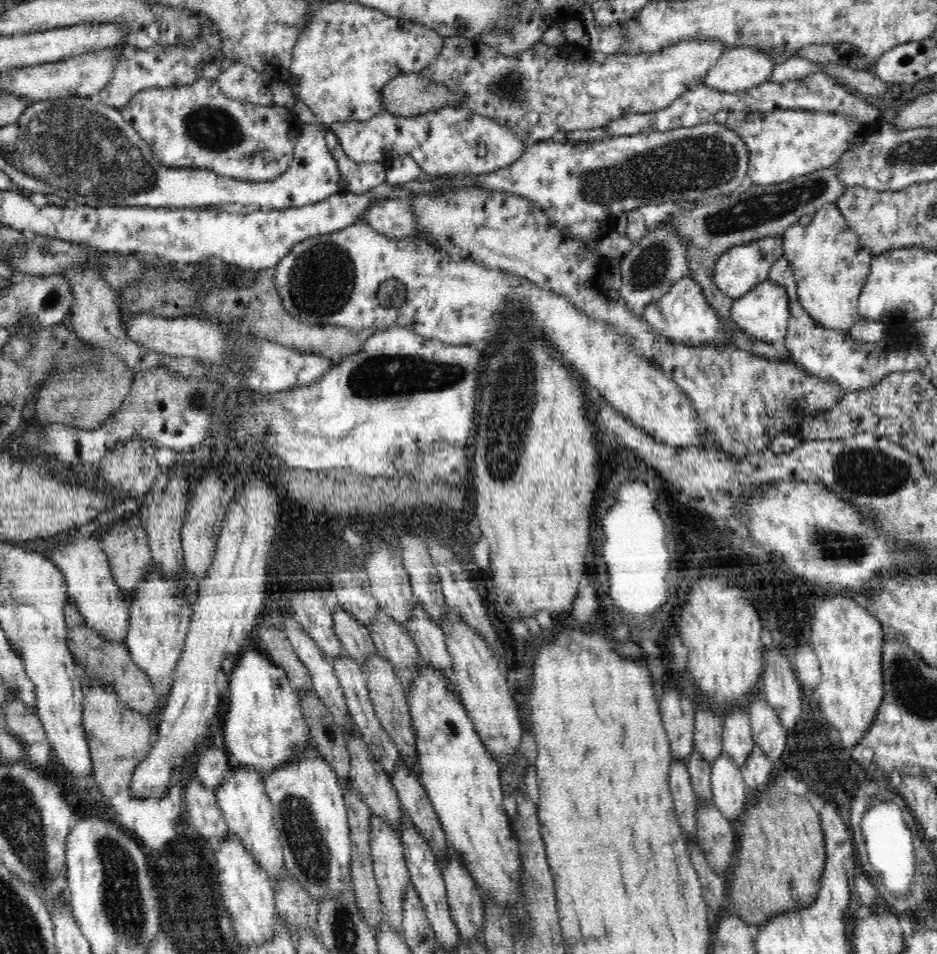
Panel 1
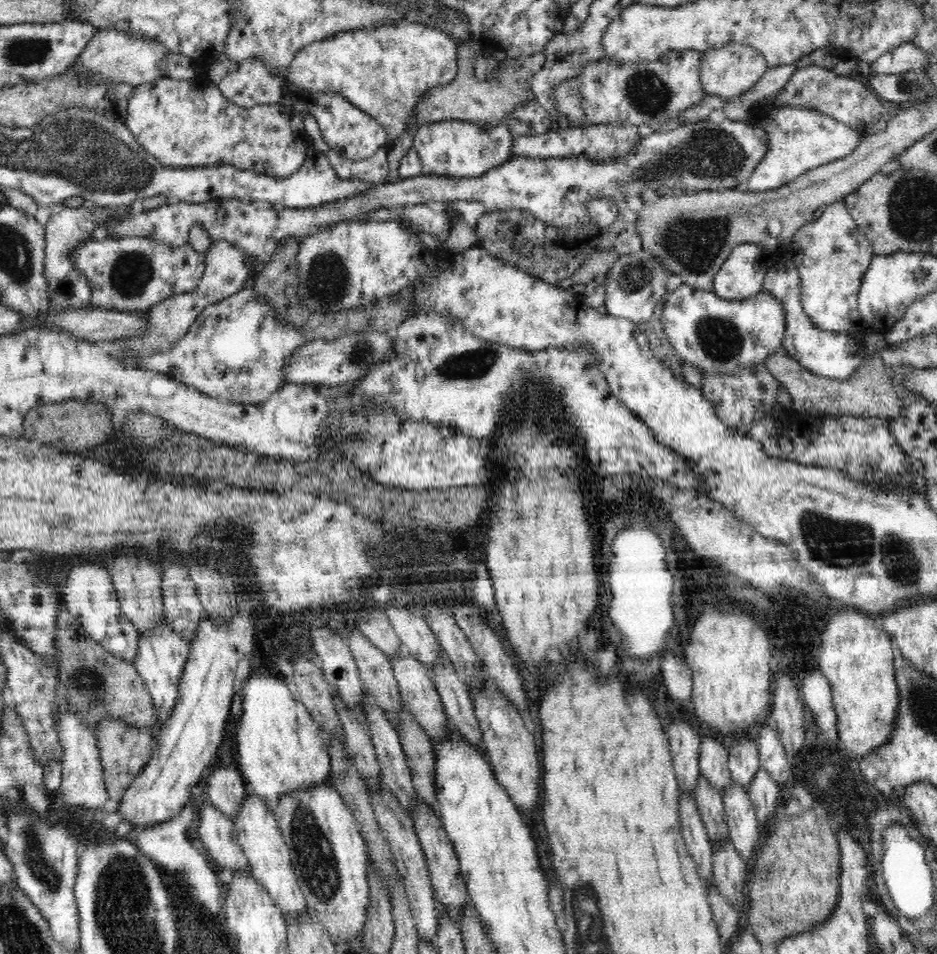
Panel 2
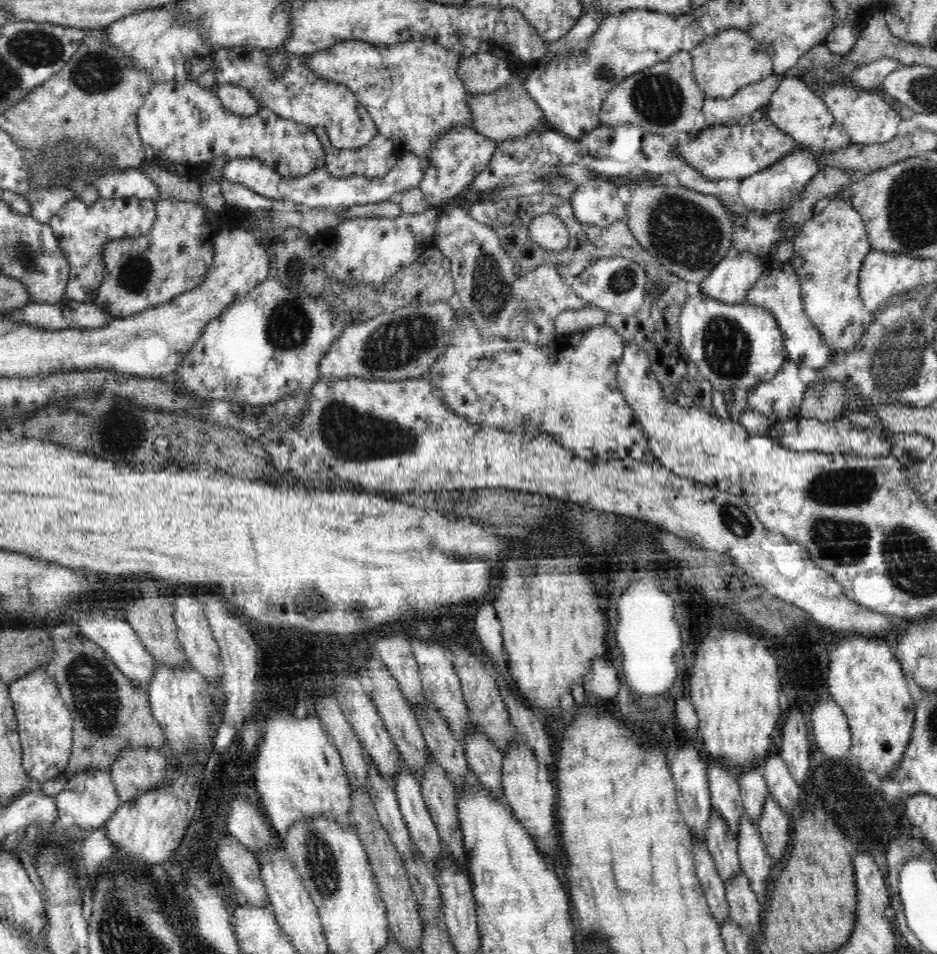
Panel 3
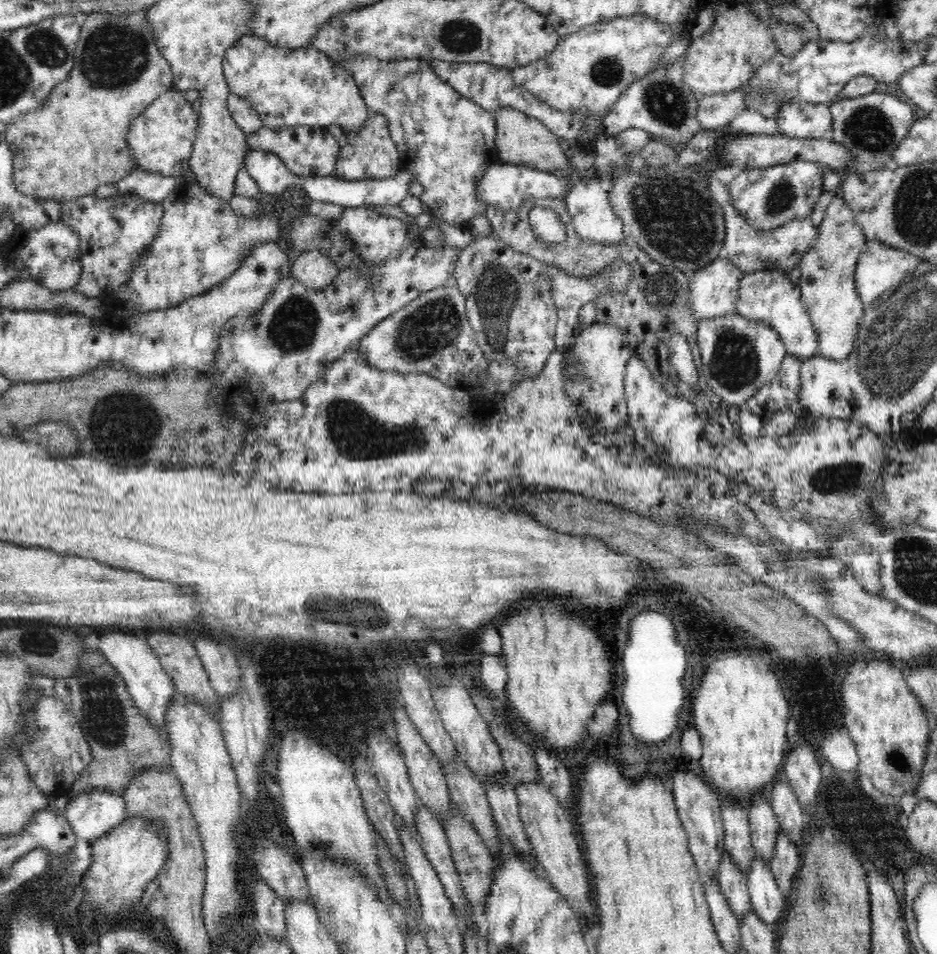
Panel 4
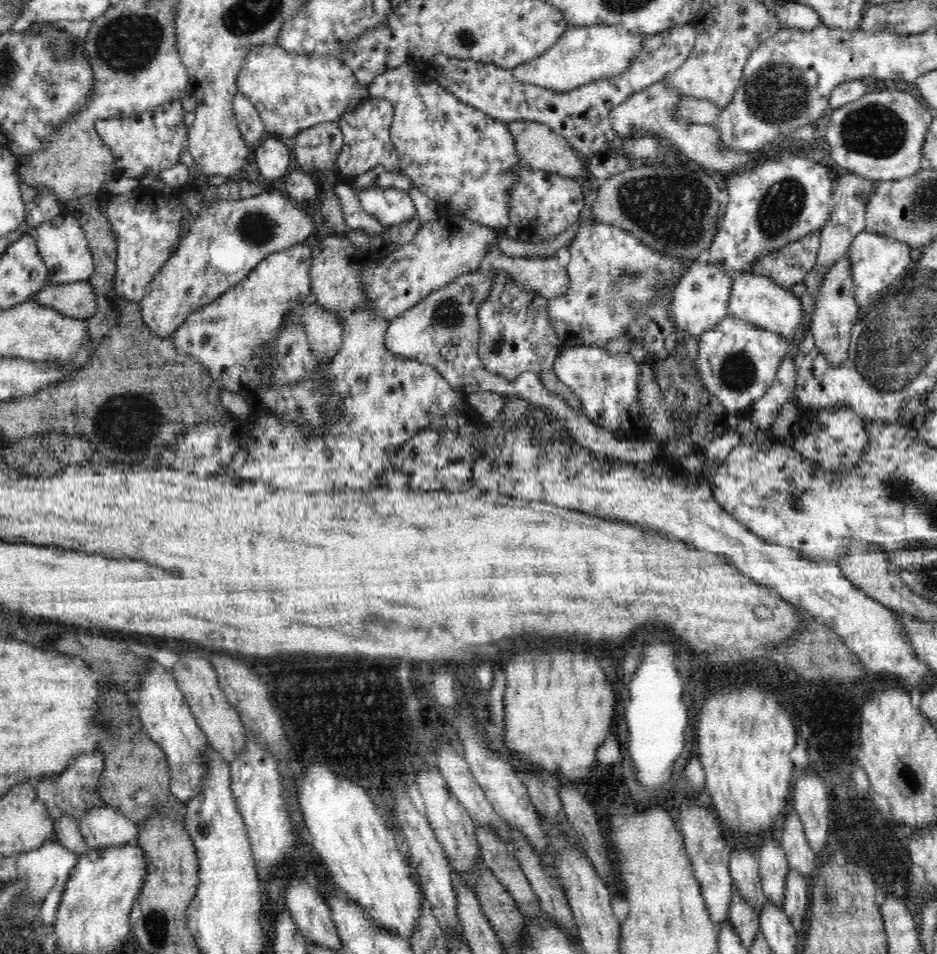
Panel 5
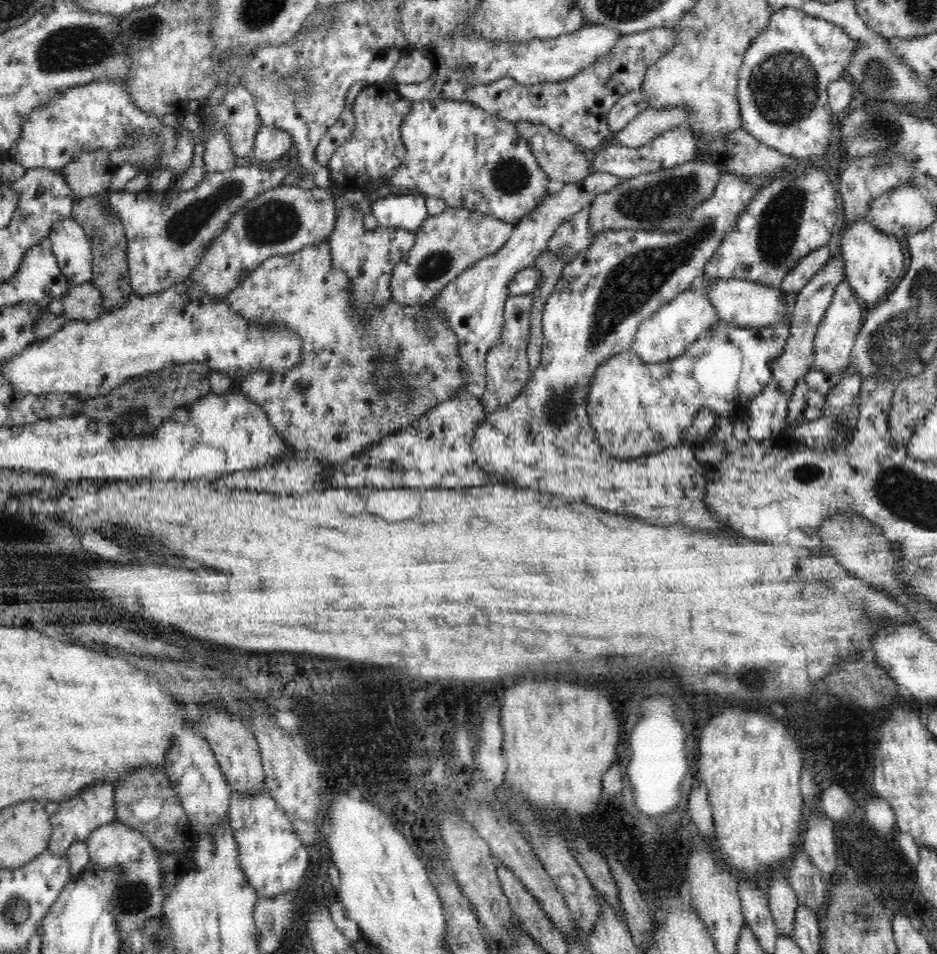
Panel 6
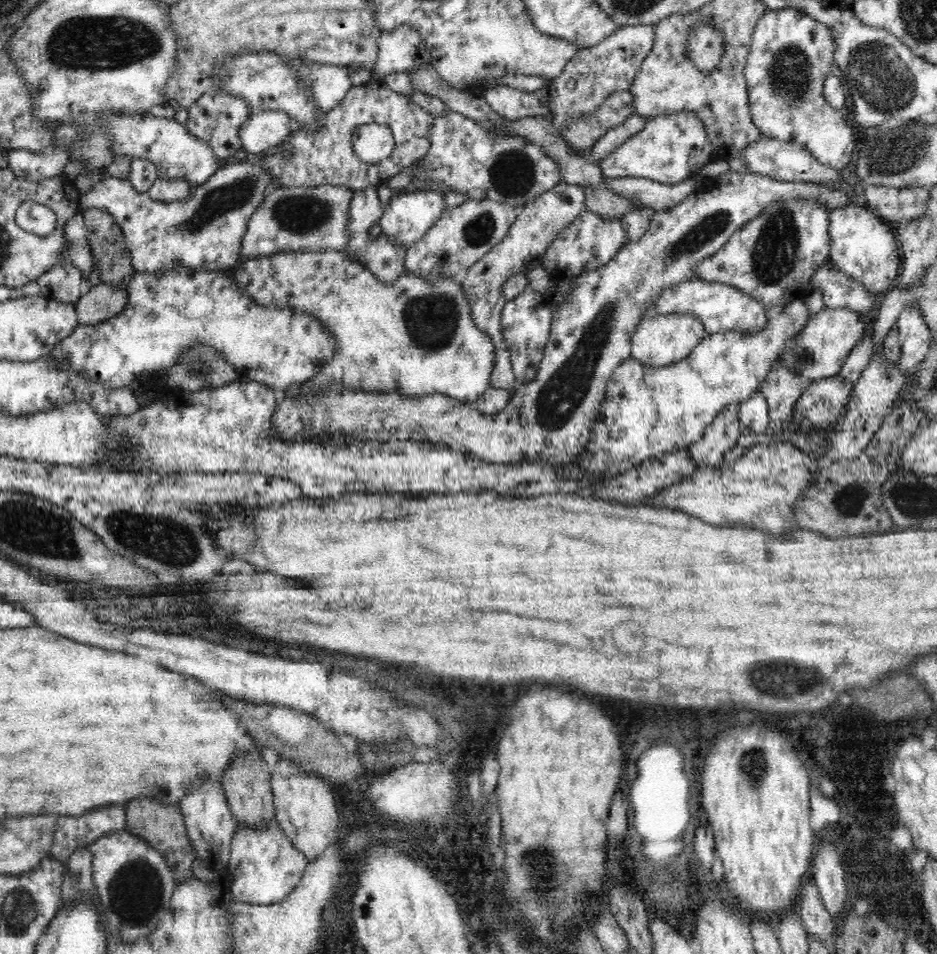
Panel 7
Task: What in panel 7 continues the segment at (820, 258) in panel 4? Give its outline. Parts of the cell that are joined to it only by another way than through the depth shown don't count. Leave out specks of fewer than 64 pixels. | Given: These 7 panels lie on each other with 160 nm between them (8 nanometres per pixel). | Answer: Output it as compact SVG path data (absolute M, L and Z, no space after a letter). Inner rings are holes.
M825 307L815 315L811 315L804 328L792 336L775 364L784 363L786 367L796 371L802 376L802 388L805 389L813 380L839 374L852 349L864 341L862 336L865 330L866 324L856 311L848 308Z

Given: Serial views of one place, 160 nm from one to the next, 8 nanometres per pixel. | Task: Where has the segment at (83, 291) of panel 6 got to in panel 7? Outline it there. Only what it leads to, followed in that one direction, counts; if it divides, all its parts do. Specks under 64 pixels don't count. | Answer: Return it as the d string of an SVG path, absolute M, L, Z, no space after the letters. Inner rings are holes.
M100 283L82 293L75 303L79 324L95 325L116 316L127 303L127 289Z

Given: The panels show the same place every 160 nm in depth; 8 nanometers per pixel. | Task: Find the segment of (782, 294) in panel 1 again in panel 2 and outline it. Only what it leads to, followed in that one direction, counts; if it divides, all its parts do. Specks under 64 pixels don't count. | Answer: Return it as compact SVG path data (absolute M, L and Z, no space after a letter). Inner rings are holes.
M679 283L665 298L662 307L661 321L664 332L667 332L670 344L681 356L684 363L695 366L704 373L733 373L740 367L753 367L758 363L765 364L768 355L774 351L786 352L783 348L785 340L786 319L784 307L770 291L762 289L754 296L742 300L724 300L713 292L695 289L693 286Z

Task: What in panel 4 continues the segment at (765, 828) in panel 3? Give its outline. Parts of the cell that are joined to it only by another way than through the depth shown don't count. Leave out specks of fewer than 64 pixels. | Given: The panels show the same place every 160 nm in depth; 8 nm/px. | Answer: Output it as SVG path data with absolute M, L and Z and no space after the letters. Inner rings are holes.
M781 828L775 840L770 865L777 886L780 887L785 901L788 902L792 887L795 884L795 874L799 871L798 867L801 865L801 861L798 846L789 840L789 837Z

